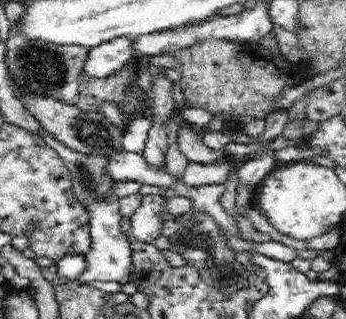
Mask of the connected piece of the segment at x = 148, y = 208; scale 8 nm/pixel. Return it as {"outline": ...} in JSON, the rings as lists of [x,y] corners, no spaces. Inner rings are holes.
{"outline":[[[146,194],[129,217],[130,229],[128,233],[136,238],[135,242],[153,245],[164,236],[164,226],[171,219],[169,195]]]}

